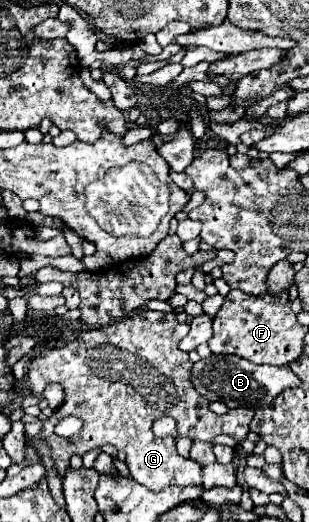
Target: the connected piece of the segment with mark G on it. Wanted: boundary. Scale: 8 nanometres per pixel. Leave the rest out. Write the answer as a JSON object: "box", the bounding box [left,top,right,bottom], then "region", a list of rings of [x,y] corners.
{"box":[28,310,255,490],"region":[[[146,310],[134,318],[86,330],[64,348],[44,352],[28,362],[28,382],[34,394],[40,394],[50,382],[64,386],[66,398],[54,416],[70,414],[82,420],[80,432],[70,438],[60,438],[50,428],[48,432],[36,434],[36,438],[46,440],[52,448],[58,472],[64,474],[64,470],[68,470],[72,454],[86,454],[92,448],[114,444],[118,450],[126,452],[130,475],[150,490],[196,486],[200,484],[200,466],[176,454],[172,436],[158,438],[152,434],[154,418],[172,416],[180,436],[198,436],[198,440],[204,442],[212,442],[218,434],[228,434],[237,442],[247,437],[255,414],[252,408],[229,409],[228,414],[218,416],[208,410],[208,400],[192,390],[188,382],[192,362],[188,354],[178,348],[178,342],[188,330],[190,326],[178,324],[174,314]]]}

